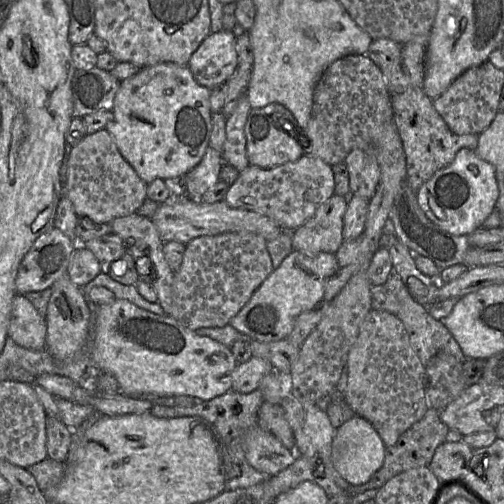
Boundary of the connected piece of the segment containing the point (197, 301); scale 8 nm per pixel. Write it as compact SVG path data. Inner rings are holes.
M229 232L197 237L187 243L181 266L174 272L172 317L193 331L202 327L226 326L274 271L267 242L252 232Z

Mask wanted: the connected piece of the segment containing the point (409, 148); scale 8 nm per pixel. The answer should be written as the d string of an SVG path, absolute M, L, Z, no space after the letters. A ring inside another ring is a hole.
M378 38L372 40L366 55L380 68L391 92L394 122L406 156L407 181L417 192L435 172L452 163L461 148L475 151L479 134L458 135L448 128L423 88L409 85L401 64L401 50L402 45L396 41Z

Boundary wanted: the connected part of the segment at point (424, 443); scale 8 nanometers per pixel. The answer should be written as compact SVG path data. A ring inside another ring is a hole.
M430 407L424 417L405 431L394 445L385 448L384 463L372 478L363 485L350 485L348 493L358 494L371 489L379 490L386 482L404 471L418 467L429 467L438 446L446 442L448 431L449 428L441 421L440 411Z

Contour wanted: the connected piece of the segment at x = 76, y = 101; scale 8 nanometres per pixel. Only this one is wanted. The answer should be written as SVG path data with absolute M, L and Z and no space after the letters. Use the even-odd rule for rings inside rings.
M94 66L76 70L71 82L72 118L80 118L99 110L112 110L120 81L109 71Z

